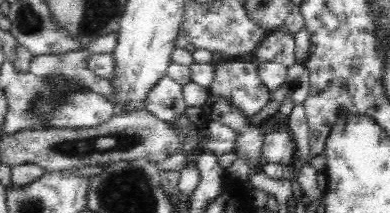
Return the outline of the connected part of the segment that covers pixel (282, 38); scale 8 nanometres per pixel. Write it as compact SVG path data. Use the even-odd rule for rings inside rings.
M285 27L268 33L249 56L253 61L277 61L285 66L295 63L295 37Z

